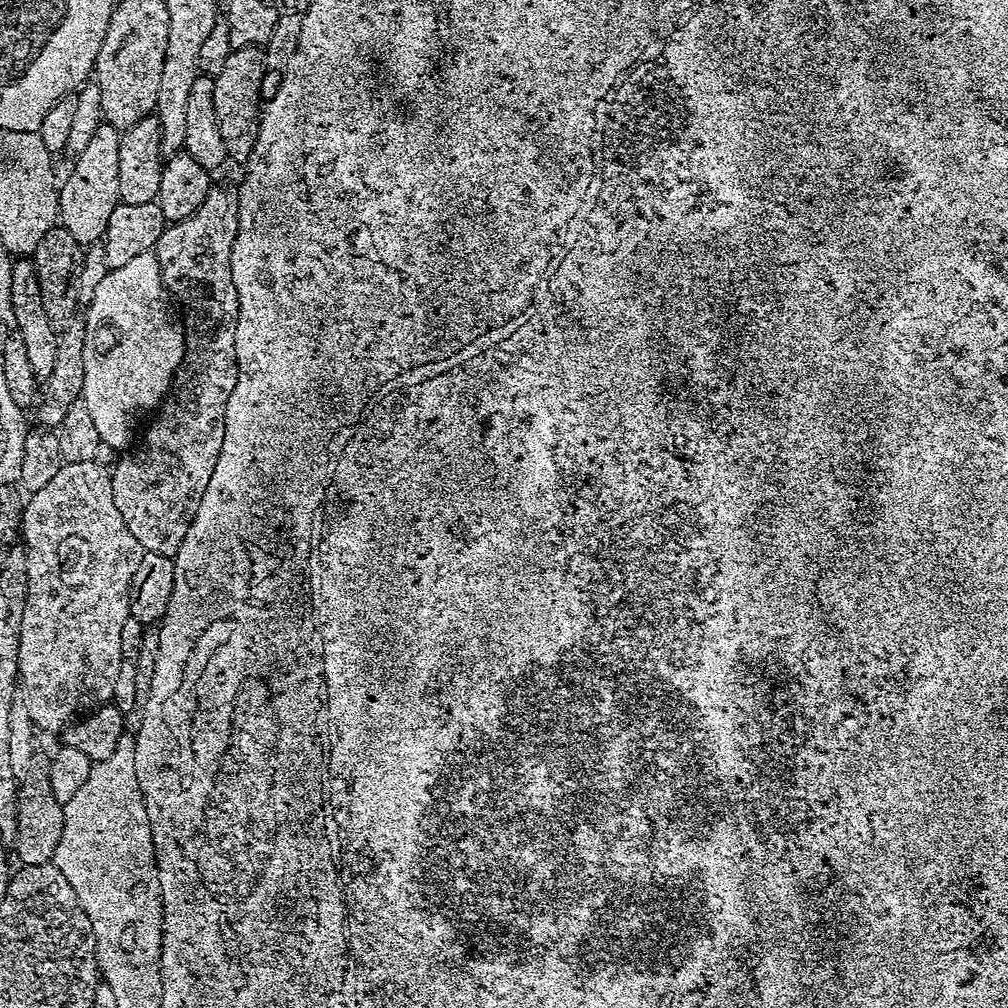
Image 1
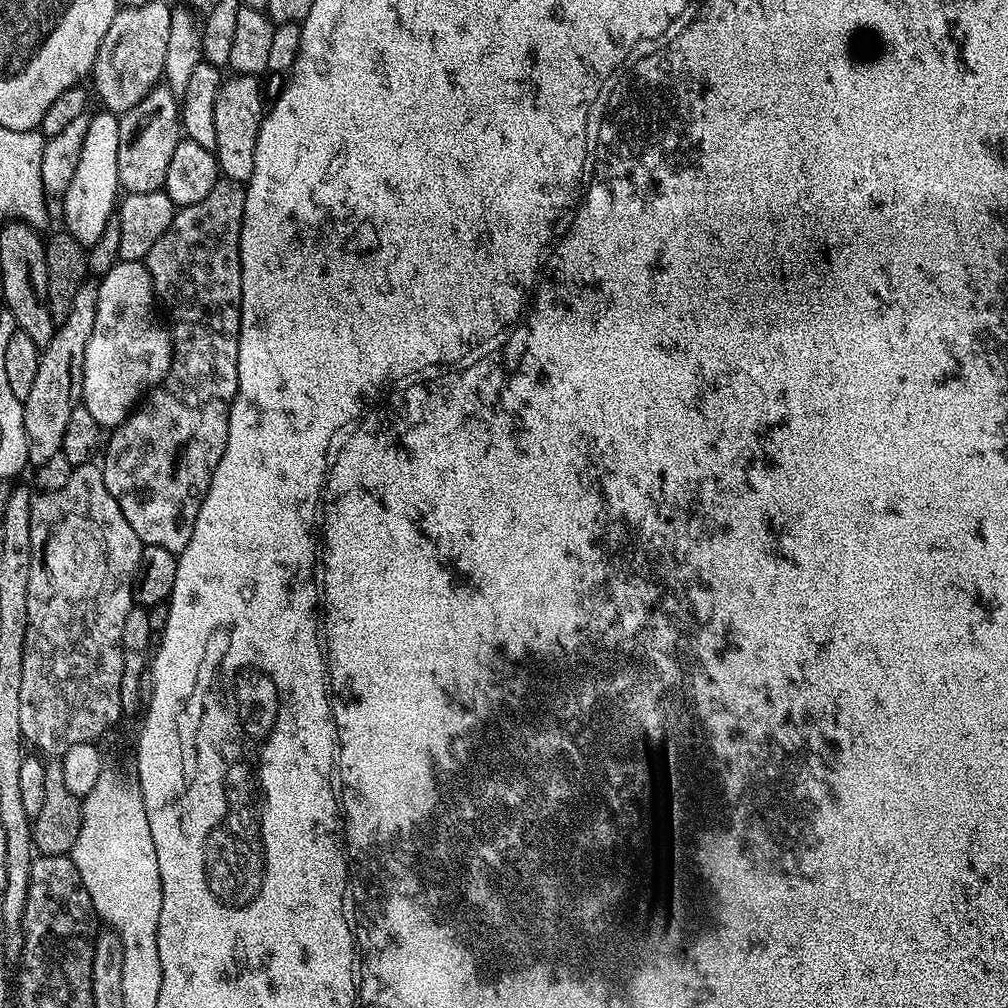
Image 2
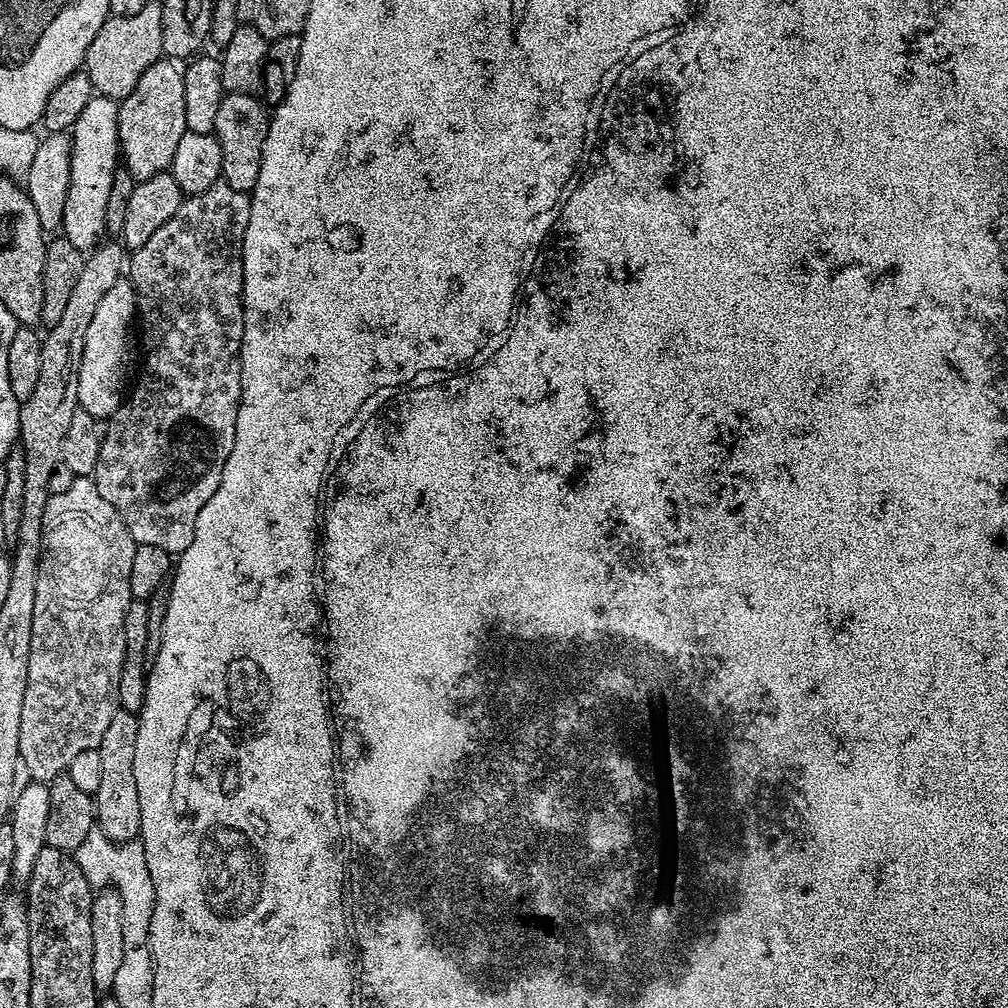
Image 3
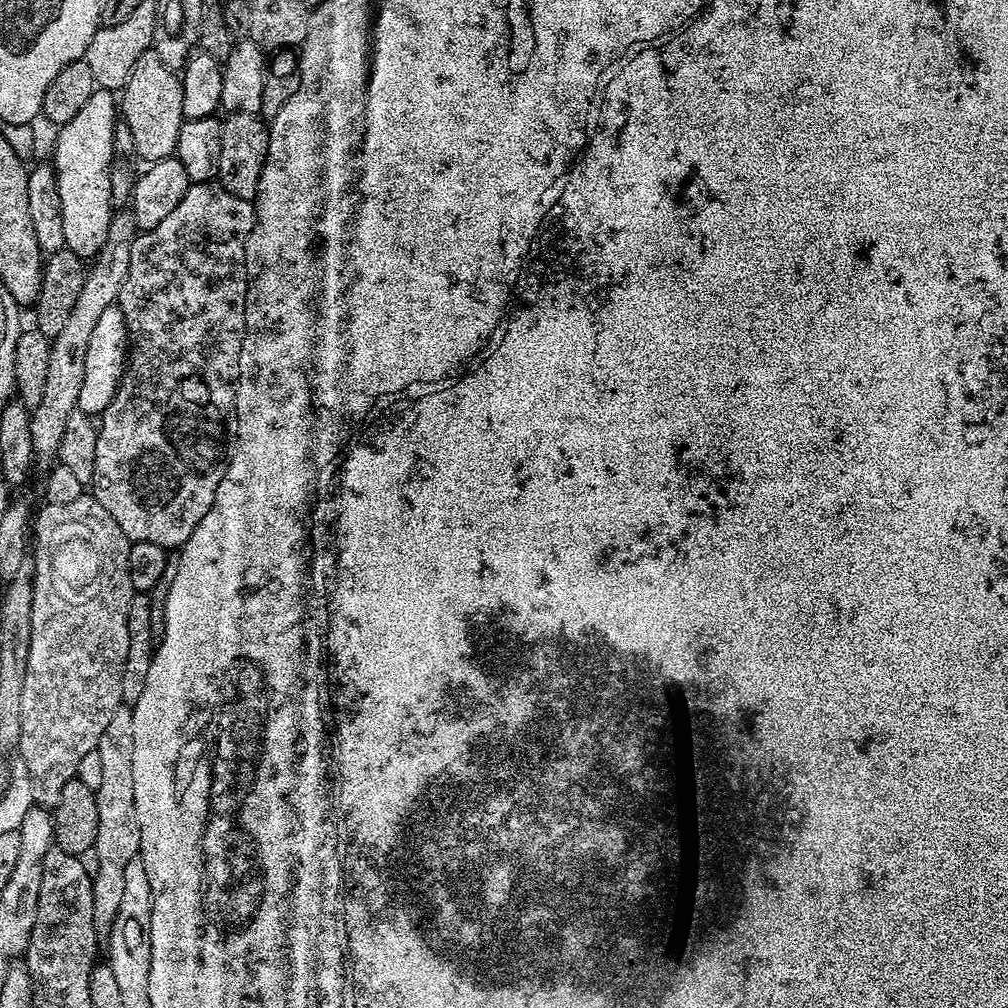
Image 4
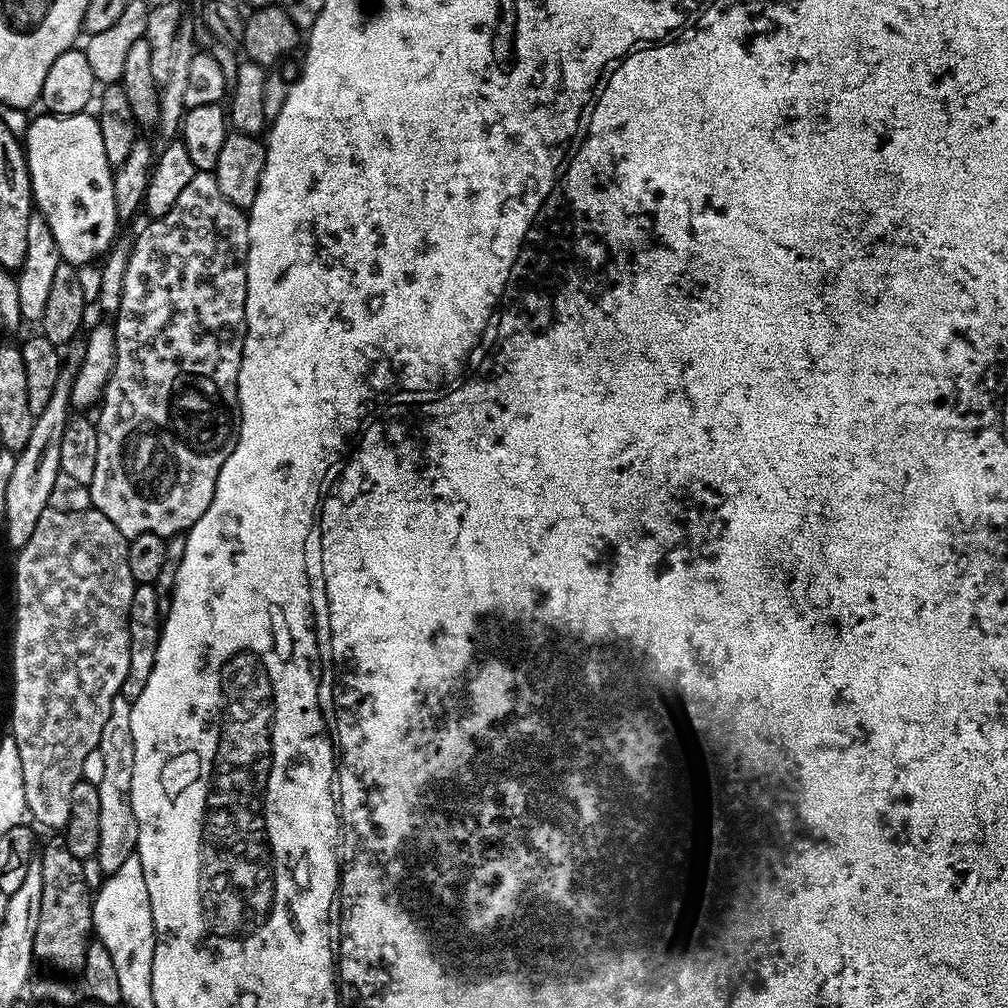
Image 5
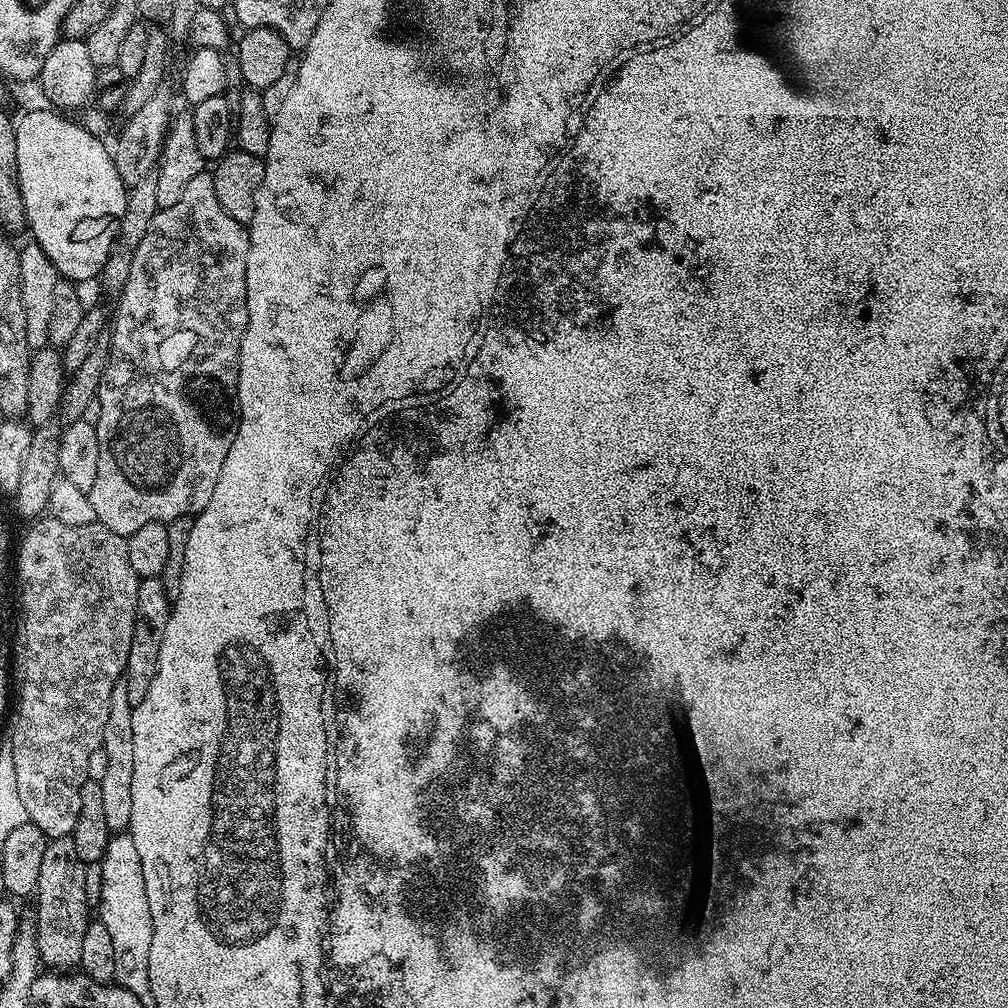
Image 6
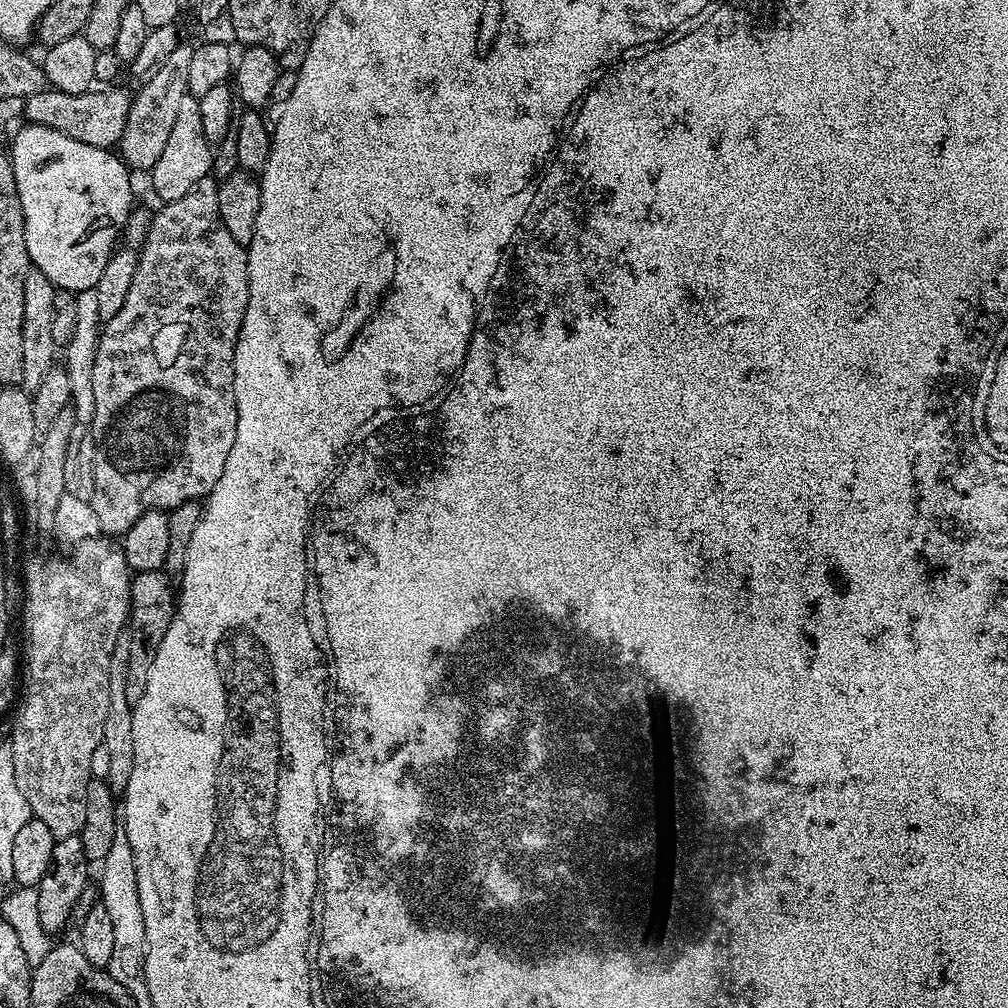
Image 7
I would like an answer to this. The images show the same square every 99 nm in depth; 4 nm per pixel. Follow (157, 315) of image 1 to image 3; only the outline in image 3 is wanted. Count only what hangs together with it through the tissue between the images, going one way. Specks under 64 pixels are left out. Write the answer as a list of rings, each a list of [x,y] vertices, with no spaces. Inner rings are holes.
[[[128,278],[116,280],[114,286],[106,290],[102,302],[98,302],[98,310],[94,310],[94,318],[86,330],[82,367],[78,369],[78,402],[94,417],[111,418],[126,395],[126,385],[129,383],[128,343],[132,340],[132,323],[135,320],[137,323],[138,309],[132,281]]]

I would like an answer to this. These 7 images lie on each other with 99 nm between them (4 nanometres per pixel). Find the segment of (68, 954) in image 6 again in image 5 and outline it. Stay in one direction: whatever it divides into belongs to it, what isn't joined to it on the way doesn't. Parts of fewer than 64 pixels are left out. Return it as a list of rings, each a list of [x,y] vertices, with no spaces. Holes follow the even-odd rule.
[[[56,834],[40,850],[42,864],[42,905],[38,932],[34,938],[33,961],[38,965],[38,977],[32,991],[42,1000],[68,1006],[76,1000],[78,988],[66,978],[79,975],[85,964],[85,952],[92,936],[92,892],[85,882],[82,861],[70,853],[63,835]]]

